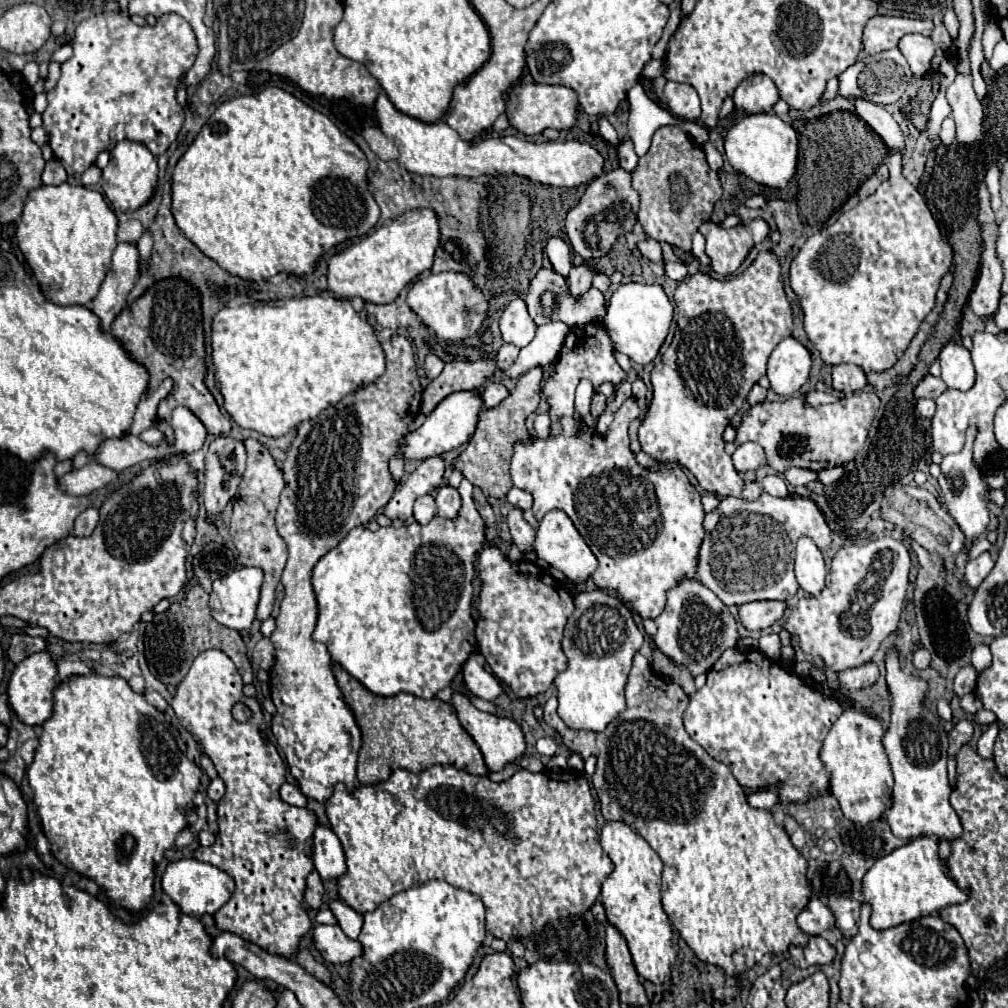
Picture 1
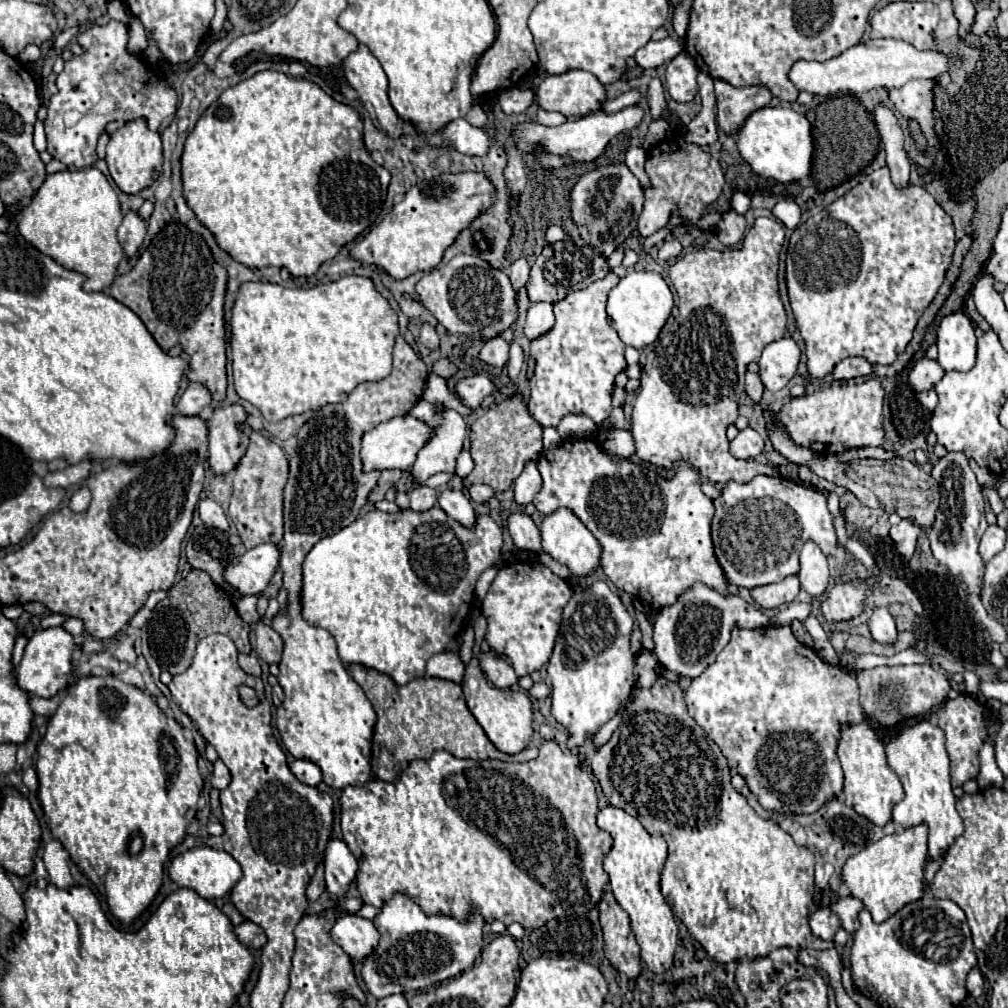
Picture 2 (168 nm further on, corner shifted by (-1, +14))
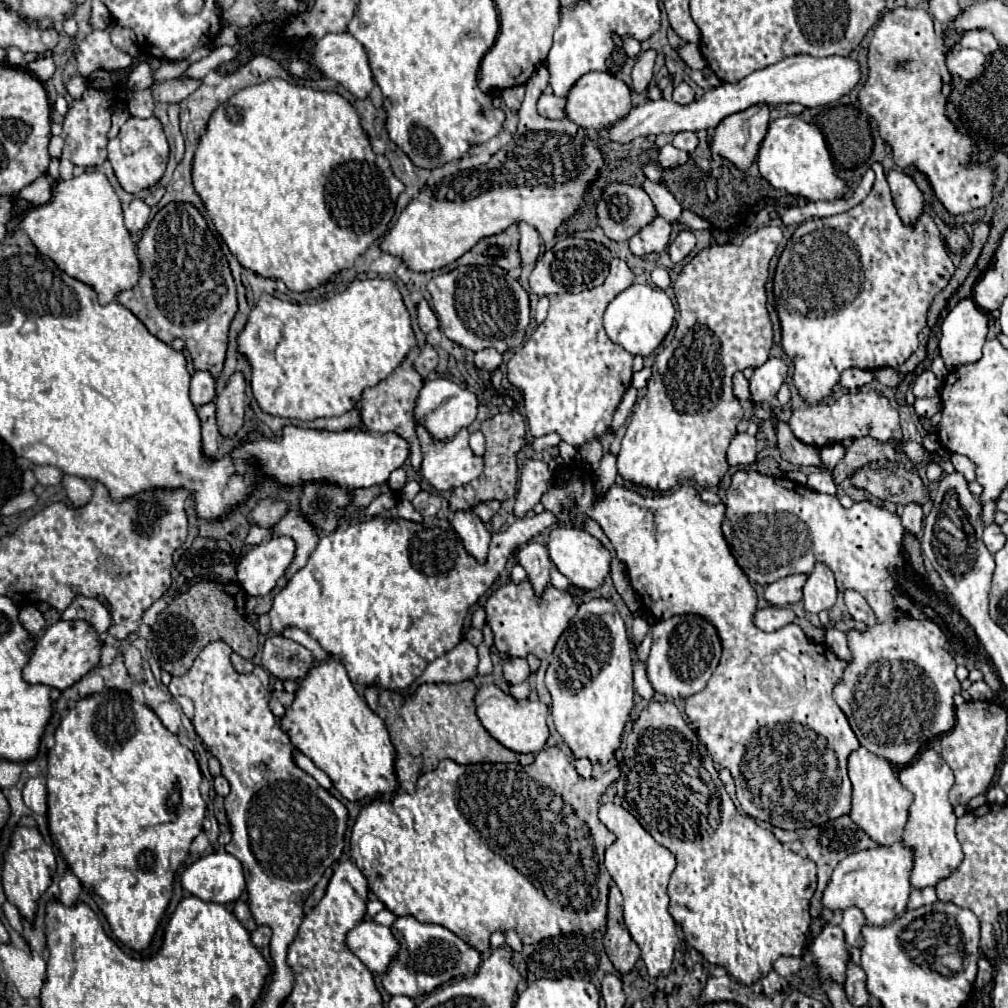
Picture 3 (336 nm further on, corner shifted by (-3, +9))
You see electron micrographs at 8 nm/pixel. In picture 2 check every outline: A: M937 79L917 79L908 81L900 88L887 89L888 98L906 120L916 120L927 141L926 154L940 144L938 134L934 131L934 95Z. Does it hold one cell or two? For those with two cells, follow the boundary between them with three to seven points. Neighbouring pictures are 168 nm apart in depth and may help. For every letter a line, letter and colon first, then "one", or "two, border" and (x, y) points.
A: one

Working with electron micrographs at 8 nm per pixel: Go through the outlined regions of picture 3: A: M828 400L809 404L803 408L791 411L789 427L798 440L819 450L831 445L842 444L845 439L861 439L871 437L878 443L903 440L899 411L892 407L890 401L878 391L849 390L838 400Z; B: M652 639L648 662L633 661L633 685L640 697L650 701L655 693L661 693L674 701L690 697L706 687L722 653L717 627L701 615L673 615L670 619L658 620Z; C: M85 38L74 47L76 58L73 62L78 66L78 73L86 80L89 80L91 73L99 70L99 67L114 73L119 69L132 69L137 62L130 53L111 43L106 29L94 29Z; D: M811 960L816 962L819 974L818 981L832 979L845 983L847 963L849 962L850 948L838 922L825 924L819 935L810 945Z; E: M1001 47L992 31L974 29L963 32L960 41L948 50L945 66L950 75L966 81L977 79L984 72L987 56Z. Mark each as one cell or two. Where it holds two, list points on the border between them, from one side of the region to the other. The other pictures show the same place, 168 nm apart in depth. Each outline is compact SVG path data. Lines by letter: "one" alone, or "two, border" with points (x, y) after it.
A: one
B: two, border (645, 663), (645, 675), (655, 692)
C: one
D: one
E: two, border (952, 49), (972, 47), (986, 56)

